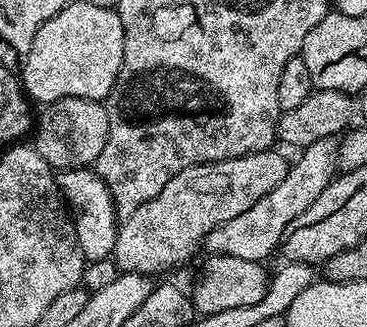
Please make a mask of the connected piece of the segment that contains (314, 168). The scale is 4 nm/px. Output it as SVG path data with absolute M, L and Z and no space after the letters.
M323 139L314 141L314 145L303 148L300 155L288 168L288 176L281 183L274 185L262 201L250 205L246 213L239 217L230 217L222 225L211 231L206 240L207 250L211 254L229 254L230 257L242 257L247 261L261 262L266 260L268 254L280 246L280 240L286 233L286 225L298 217L298 213L306 213L314 201L318 201L318 193L326 189L338 171L338 143L336 139Z

